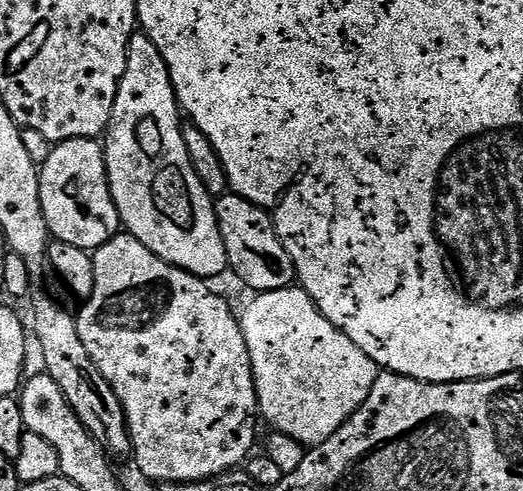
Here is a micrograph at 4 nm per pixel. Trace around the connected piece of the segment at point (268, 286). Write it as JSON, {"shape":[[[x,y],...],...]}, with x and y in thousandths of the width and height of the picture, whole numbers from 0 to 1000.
{"shape":[[[442,389],[430,393],[424,401],[411,403],[409,415],[424,495],[432,503],[432,519],[436,521],[436,548],[442,554],[451,554],[453,568],[470,587],[482,589],[484,599],[514,597],[516,593],[553,587],[568,570],[566,546],[532,479],[532,470],[524,462],[518,434],[511,434],[501,422],[478,413],[467,401],[459,401],[453,393]]]}

